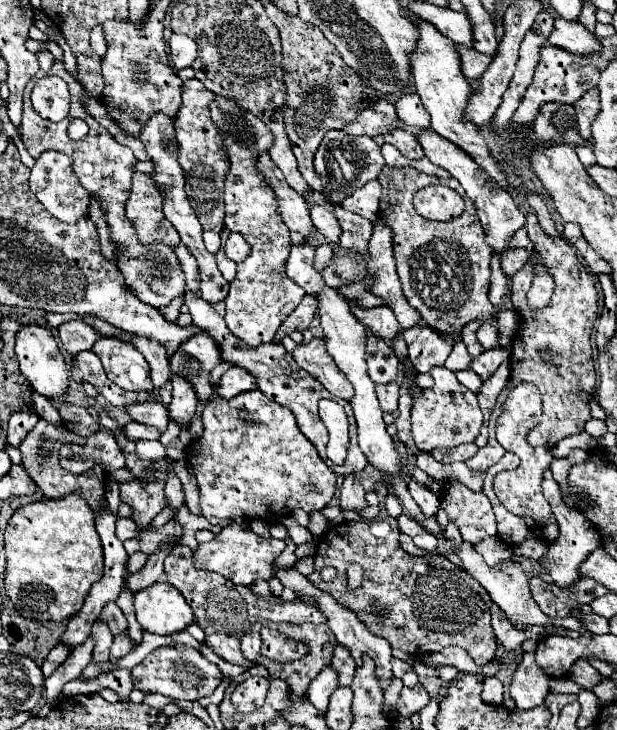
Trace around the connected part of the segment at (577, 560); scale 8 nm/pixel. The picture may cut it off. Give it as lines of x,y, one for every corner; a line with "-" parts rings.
548,469
544,473
544,481
542,481
542,489
544,489
544,497
546,501
552,505
552,511
558,519
558,525
560,525
560,537
556,539
554,545
548,547
548,553
538,561
546,573
550,573
550,577
554,579
554,583
558,587
572,587
574,583
578,583
578,577
580,577
580,565
582,565
582,559
586,555
590,555
594,549
600,547
600,535
596,531
596,527
592,527
592,523
588,523
586,515
582,511
574,511
574,507
568,507
566,501
564,501
564,495
558,487
558,483
554,481
552,477
552,471

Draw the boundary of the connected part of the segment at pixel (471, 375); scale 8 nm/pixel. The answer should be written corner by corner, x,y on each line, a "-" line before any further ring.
470,367
464,369
464,371
458,371
458,373
456,373
456,379
458,379
464,387
468,387
470,391
474,391
474,393
476,393
476,391
480,389
480,385
482,385
482,381
478,379
478,375
476,375

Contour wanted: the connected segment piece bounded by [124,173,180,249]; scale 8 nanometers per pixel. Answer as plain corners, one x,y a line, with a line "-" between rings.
134,173
132,175
132,189
130,197
126,201
126,217
136,229
136,237
142,245
150,243
164,243
172,249
180,245
180,235
164,219
164,213
160,211
160,195
156,195
156,187
148,183
148,173

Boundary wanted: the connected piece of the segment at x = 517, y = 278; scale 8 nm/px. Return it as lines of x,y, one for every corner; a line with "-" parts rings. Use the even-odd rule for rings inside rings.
534,213
528,215
524,227
526,227
526,231
530,235
530,241
532,241
532,255
526,261
526,265
516,275
512,275
512,279
510,279
510,295
508,295
508,301
512,303
512,309
520,317
518,331
514,335
514,343
512,343
512,355
510,355
510,369
512,369
512,373
510,373
510,379
508,379
506,387
500,391
500,395
496,399
496,405
492,409
492,415
490,415
490,421
488,421
488,445
482,447
476,457
472,457
470,461
466,461
466,465
470,469
476,469
476,471
486,471
496,461
500,461
500,457
504,455
504,449
500,447
500,443
496,443
496,419
502,413
502,403
506,401
506,395
518,383
524,383
524,381
534,383
540,389
540,393
542,393
544,419
542,419
542,423
536,425
536,429
532,429
528,433
528,443
534,445
534,447
536,445
542,445
542,447
550,447
552,449
560,439
584,431
584,423
590,419
590,407
588,407
588,403
592,401
592,397
596,393
596,371
594,371
592,347
590,347
590,333
592,333
592,327
594,327
594,321
596,321
596,307
598,307
598,291
594,287
594,279
586,271
584,263
580,261
580,257
576,255
576,251
572,249
572,245
568,241
560,239
560,237
546,235
542,231
542,227
538,225
538,219
536,219
-
534,255
542,257
542,261
546,263
546,267
548,267
548,271
550,271
550,275
554,279
552,301
546,307
542,307
542,309
530,309
528,307
528,299
526,299
526,293
530,289
530,281
534,277
534,271
532,271
534,269

